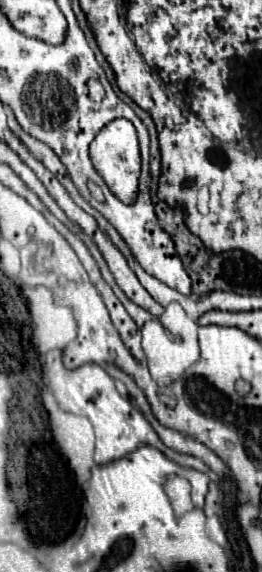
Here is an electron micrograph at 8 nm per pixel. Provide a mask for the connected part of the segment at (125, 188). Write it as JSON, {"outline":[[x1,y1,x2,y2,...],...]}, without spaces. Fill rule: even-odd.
{"outline":[[116,118,108,122,108,126,104,126,104,130,100,130,100,134,96,134,94,142,90,144,90,160,118,200,122,200,124,204,136,202,138,176,140,176,140,148,136,128,130,120]]}

